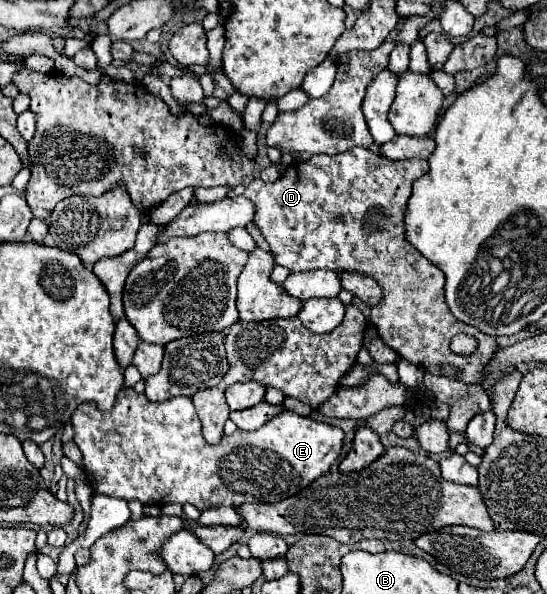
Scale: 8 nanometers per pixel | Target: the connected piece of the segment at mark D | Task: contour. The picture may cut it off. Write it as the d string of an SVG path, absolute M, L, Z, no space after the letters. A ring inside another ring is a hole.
M353 148L337 156L319 154L307 162L295 162L275 184L265 184L261 178L255 178L245 188L245 196L255 204L253 224L259 228L261 236L271 246L275 264L287 266L291 272L325 268L333 272L355 270L373 276L383 290L381 304L371 310L371 324L375 324L381 340L401 358L425 368L425 372L443 376L441 368L453 366L457 368L455 380L463 384L475 384L477 380L481 380L481 368L497 350L497 338L459 322L451 314L445 302L445 274L437 270L435 264L429 264L429 260L425 260L425 256L421 256L421 252L417 252L417 248L411 248L409 240L405 240L405 208L411 196L411 186L427 170L429 164L421 158L393 162L381 154L373 154L371 150ZM455 334L475 336L479 342L475 354L453 354L449 350L449 340Z

